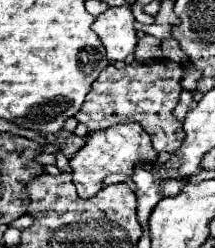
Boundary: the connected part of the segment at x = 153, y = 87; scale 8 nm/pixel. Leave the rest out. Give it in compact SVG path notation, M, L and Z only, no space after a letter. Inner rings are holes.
M160 59L152 63L130 63L122 69L110 64L94 83L94 89L86 95L86 101L78 113L78 121L84 123L90 131L102 131L118 123L138 121L142 129L152 137L152 147L160 151L176 151L184 141L182 123L174 117L174 107L178 105L182 87L184 69L180 63L170 59Z

